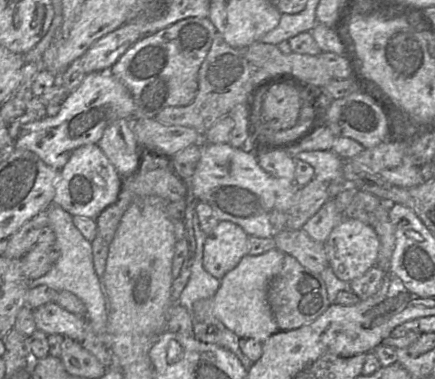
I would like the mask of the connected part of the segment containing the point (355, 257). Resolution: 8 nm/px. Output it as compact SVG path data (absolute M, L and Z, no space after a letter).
M344 218L324 242L329 267L344 282L350 282L374 267L380 242L373 227Z

